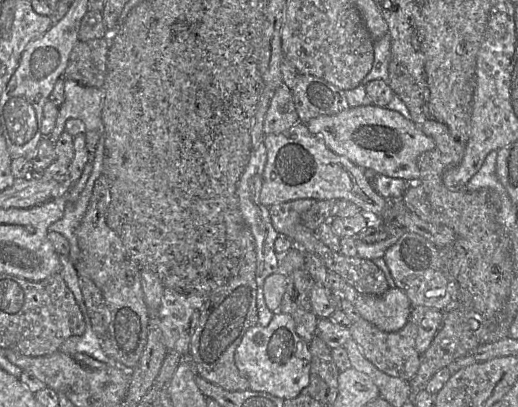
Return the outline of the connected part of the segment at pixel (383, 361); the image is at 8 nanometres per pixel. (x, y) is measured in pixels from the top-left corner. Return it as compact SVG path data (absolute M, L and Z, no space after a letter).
M359 319L349 327L351 339L360 347L363 355L382 372L409 382L417 373L421 355L416 349L416 326L409 320L397 332L384 332L370 322Z

